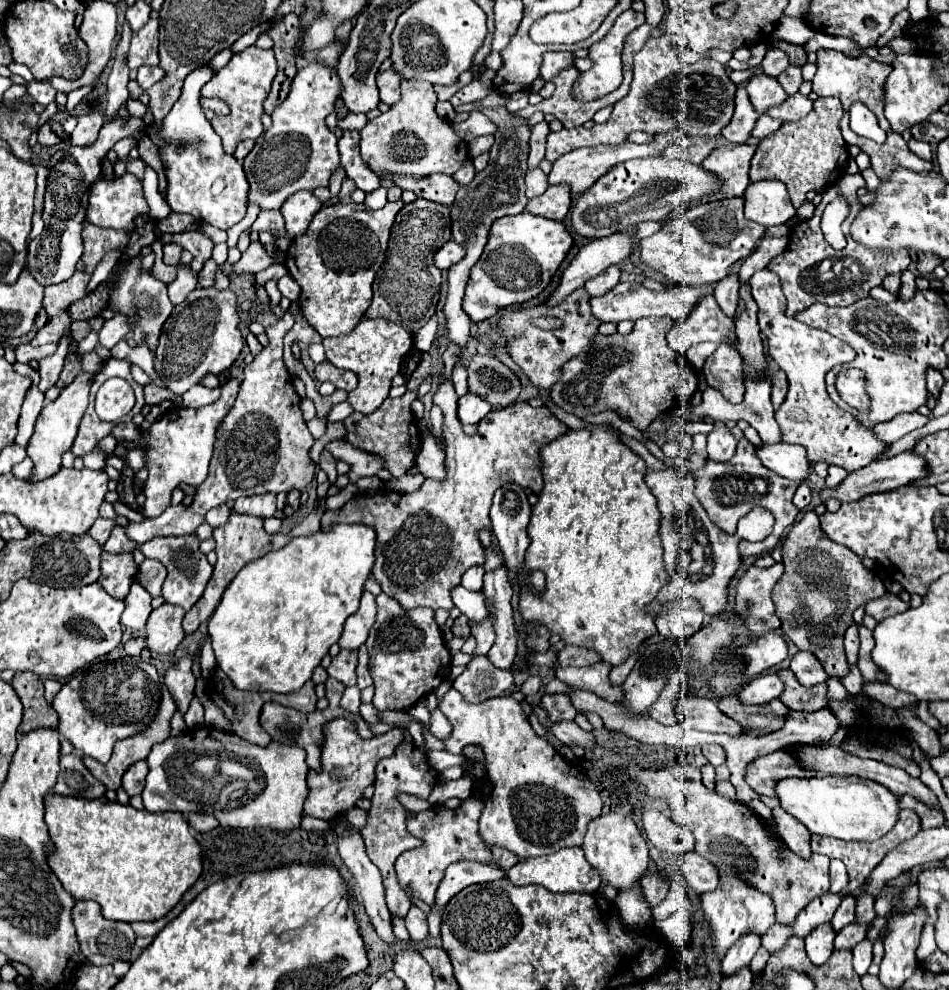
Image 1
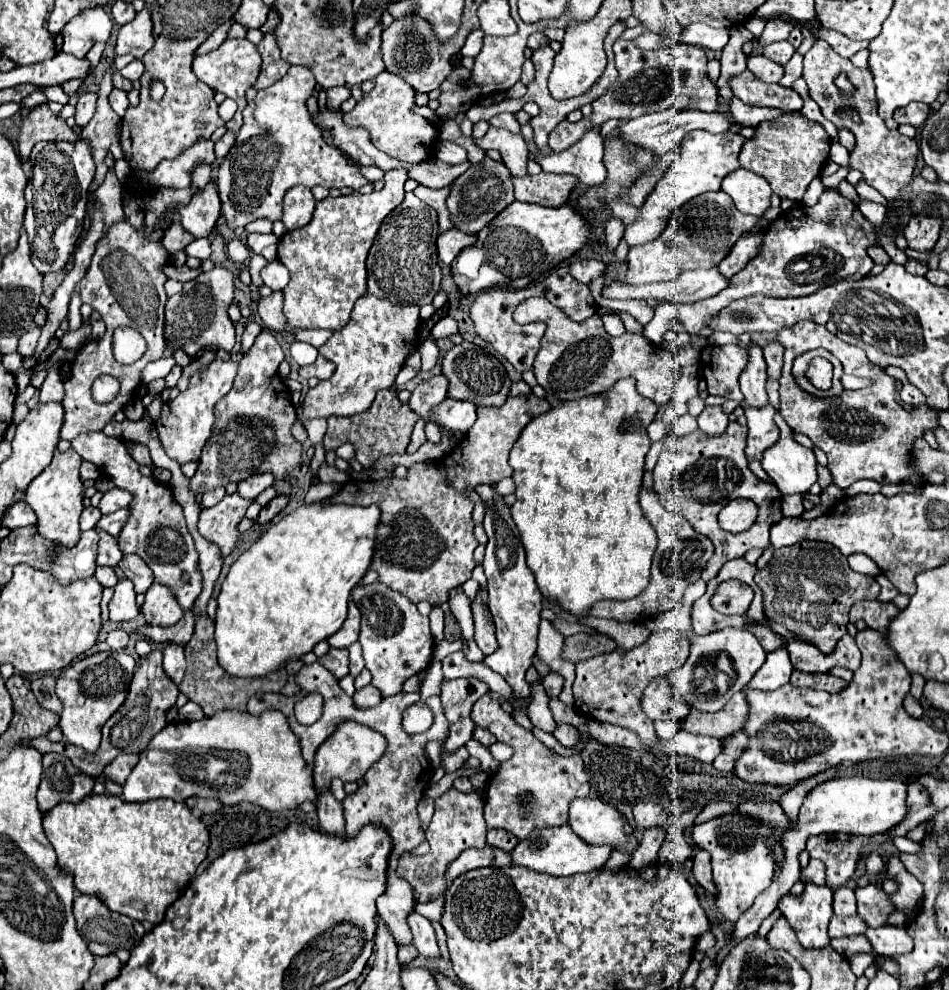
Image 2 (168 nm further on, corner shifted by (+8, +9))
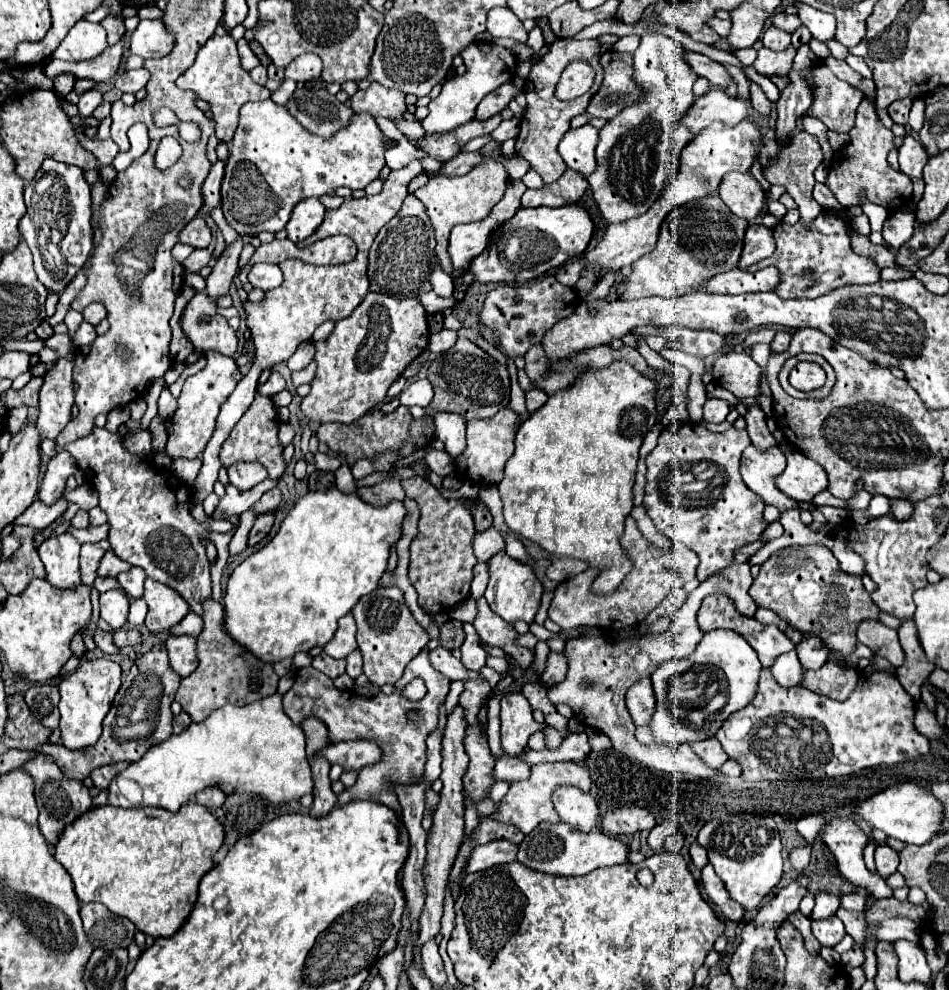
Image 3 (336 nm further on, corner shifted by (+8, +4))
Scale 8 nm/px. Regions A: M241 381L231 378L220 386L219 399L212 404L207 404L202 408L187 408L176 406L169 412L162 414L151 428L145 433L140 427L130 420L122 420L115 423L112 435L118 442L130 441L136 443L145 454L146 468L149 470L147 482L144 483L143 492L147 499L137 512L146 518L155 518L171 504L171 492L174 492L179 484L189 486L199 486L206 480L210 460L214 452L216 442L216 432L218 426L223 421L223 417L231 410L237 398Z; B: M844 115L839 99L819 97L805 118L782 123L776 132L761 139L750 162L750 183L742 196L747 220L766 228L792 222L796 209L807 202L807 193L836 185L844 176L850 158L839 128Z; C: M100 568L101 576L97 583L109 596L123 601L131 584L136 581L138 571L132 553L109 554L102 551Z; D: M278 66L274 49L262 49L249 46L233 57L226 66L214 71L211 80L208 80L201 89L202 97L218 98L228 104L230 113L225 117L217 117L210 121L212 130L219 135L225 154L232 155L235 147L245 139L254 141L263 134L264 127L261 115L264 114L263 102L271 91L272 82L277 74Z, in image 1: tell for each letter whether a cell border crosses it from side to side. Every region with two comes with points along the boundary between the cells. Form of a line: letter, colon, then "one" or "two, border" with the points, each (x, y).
A: one
B: two, border (750, 182), (760, 179), (778, 179), (786, 188), (790, 202), (795, 209)
C: one
D: one

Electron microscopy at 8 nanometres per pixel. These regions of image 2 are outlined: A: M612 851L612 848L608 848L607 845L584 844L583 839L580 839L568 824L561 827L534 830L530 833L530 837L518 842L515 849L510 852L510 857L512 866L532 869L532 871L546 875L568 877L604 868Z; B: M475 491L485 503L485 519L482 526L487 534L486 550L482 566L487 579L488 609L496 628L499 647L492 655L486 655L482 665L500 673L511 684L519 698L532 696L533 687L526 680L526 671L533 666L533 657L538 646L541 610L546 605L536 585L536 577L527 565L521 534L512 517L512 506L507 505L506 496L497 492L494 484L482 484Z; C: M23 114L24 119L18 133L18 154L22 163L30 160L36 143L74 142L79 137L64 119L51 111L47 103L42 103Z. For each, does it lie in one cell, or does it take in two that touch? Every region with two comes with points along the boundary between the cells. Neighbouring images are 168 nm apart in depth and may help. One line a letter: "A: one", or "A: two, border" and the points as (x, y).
A: one
B: one
C: one

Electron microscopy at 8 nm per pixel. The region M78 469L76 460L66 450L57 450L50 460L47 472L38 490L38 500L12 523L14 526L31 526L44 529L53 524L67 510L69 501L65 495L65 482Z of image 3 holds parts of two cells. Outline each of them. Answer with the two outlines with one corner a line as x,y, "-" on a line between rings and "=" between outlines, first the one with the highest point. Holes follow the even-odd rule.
57,450
56,455
50,460
47,472
38,490
38,500
51,505
66,490
65,482
78,469
76,460
66,450
=
65,494
60,495
55,503
51,503
51,505
34,499
31,506
27,507
27,510
19,515
12,525
13,527
21,525
31,526
35,530
47,528
47,526
53,524
59,516
65,513
69,503

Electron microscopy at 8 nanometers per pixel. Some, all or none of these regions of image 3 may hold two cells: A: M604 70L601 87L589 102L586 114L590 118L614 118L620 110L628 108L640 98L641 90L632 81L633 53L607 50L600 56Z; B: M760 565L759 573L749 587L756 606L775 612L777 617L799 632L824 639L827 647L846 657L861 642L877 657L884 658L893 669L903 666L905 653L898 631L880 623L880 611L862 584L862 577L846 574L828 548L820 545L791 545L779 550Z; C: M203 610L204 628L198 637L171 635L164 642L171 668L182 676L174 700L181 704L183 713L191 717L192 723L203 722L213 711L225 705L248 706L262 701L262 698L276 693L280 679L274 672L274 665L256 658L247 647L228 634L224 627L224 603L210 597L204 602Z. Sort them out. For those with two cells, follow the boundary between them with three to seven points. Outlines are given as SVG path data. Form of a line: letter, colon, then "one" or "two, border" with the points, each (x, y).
A: one
B: two, border (879, 621), (864, 620), (855, 632), (858, 641)
C: two, border (197, 637), (196, 655), (198, 665), (193, 671), (182, 677)

